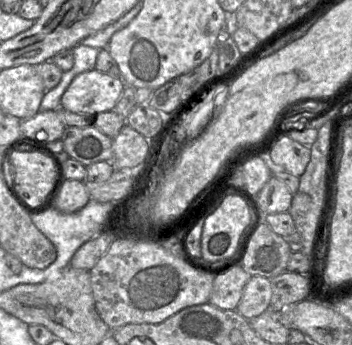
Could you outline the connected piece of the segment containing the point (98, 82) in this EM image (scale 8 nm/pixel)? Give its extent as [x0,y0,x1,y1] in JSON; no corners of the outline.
[60,69,126,115]

